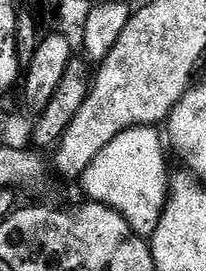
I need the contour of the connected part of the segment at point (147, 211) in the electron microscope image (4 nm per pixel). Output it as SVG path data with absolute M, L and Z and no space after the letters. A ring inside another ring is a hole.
M150 126L123 130L92 157L82 172L86 196L117 211L143 238L151 237L155 232L170 191L166 148L161 133L159 136L157 132Z

